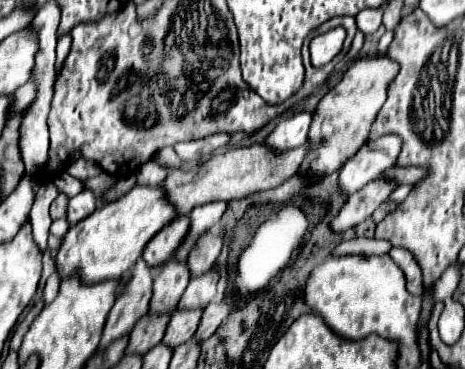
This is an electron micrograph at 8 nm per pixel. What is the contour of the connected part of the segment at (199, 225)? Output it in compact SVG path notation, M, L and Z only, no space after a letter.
M211 201L207 205L195 207L191 211L191 231L185 239L185 243L181 245L181 251L177 251L175 259L187 259L189 255L189 247L193 247L193 239L197 239L197 235L201 235L201 231L207 231L209 227L217 225L221 215L227 209L227 201Z

